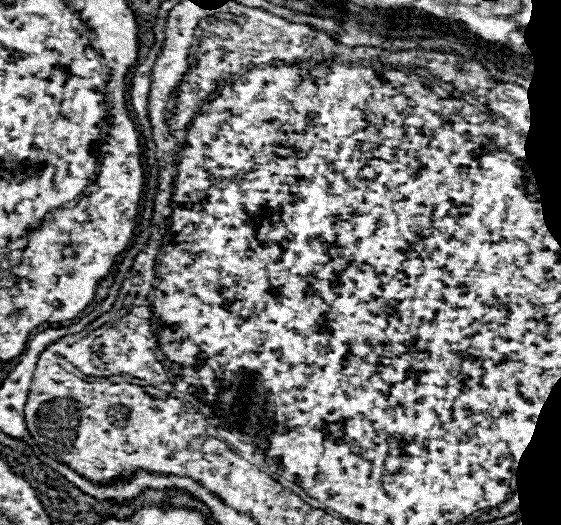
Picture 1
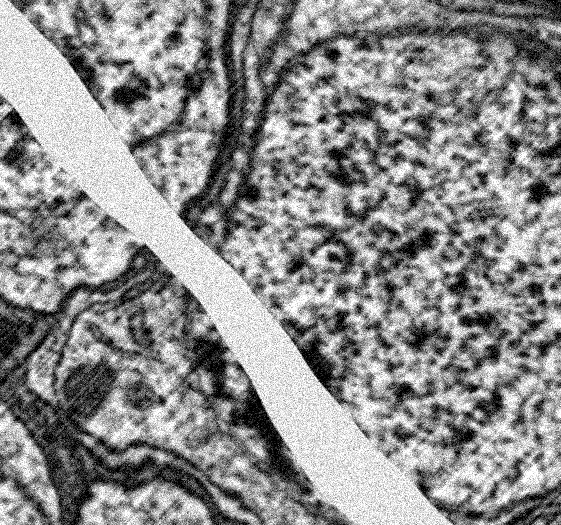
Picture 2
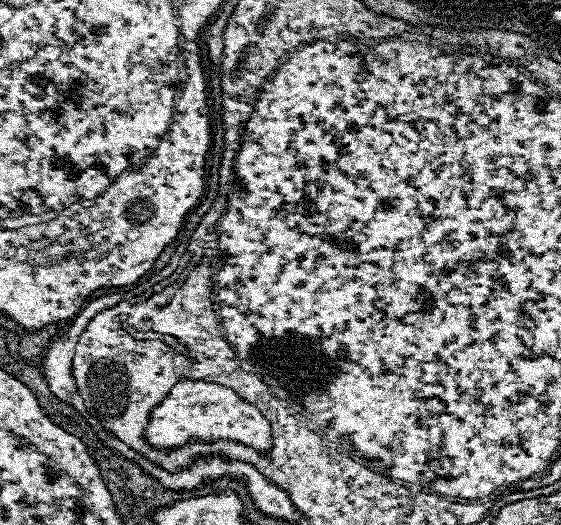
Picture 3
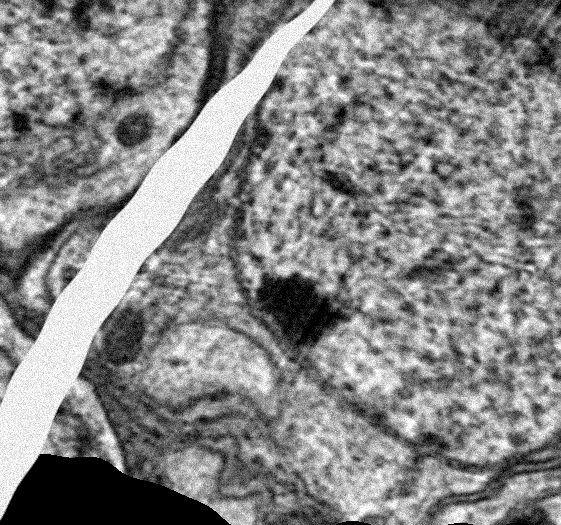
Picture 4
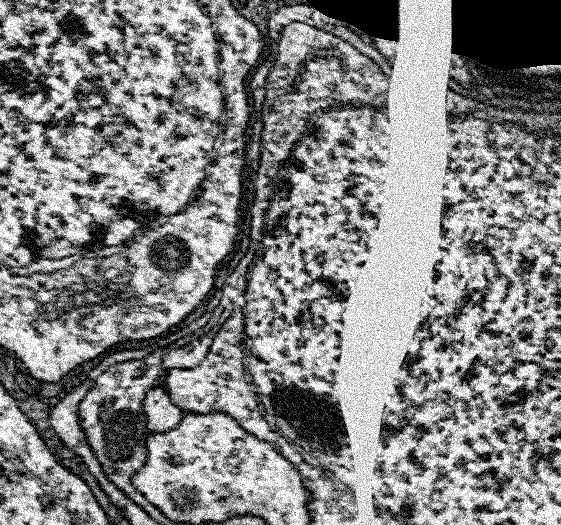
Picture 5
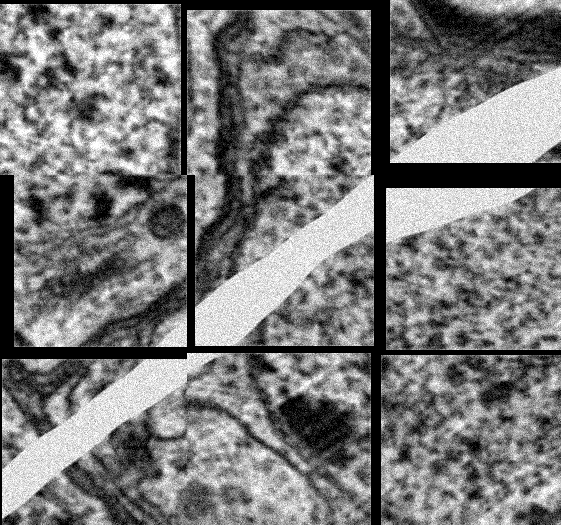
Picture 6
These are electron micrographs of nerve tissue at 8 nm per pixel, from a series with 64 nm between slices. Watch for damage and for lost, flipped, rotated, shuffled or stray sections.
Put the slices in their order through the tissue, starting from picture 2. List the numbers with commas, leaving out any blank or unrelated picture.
2, 1, 3, 4, 5, 6

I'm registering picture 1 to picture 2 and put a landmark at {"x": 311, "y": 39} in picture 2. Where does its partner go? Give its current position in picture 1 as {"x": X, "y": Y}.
{"x": 218, "y": 72}

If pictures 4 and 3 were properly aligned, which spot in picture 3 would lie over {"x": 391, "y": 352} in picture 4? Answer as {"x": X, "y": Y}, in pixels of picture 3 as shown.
{"x": 388, "y": 399}

